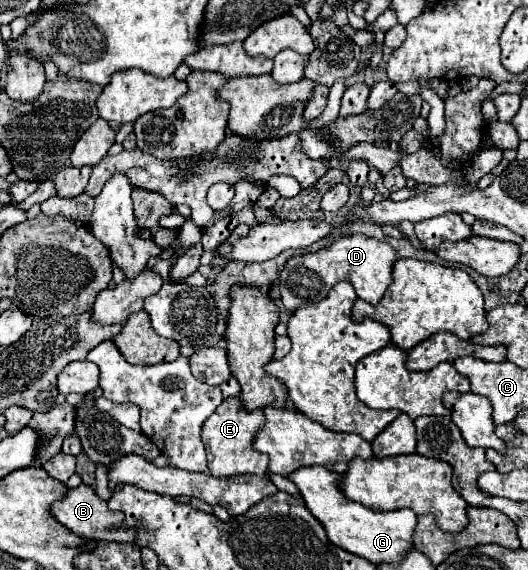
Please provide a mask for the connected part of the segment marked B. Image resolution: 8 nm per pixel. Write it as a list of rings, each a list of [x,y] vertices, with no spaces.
[[[80,484],[78,488],[68,490],[66,498],[64,500],[58,500],[52,506],[52,514],[68,530],[72,530],[74,534],[80,534],[84,538],[90,538],[90,540],[116,540],[116,542],[132,542],[132,540],[136,540],[138,528],[124,530],[120,526],[122,524],[122,514],[108,510],[106,502],[90,486],[86,486],[86,484]]]

